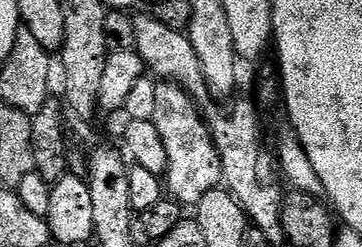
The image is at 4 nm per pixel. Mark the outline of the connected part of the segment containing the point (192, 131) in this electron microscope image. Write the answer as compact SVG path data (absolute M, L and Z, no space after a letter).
M158 91L155 95L154 112L150 121L152 122L162 141L162 154L167 161L167 179L165 185L169 194L178 204L187 207L192 206L195 201L193 197L193 171L199 171L202 167L220 166L218 150L215 149L213 138L209 127L206 125L200 110L193 103L188 94L182 91L165 93Z

